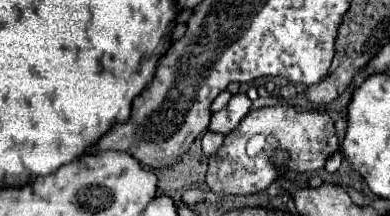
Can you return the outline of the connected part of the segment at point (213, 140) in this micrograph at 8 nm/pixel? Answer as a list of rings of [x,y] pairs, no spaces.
[[[207,130],[201,141],[204,155],[210,157],[216,153],[222,145],[224,137],[222,134],[216,134]]]

